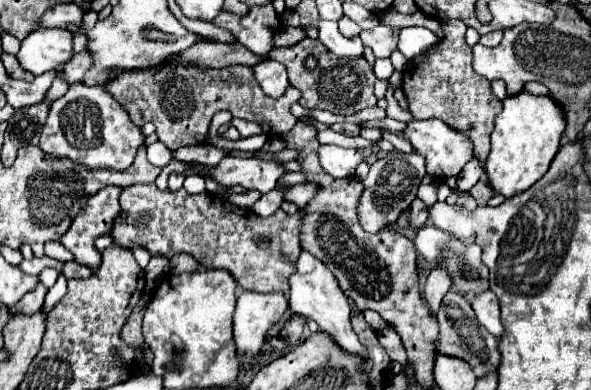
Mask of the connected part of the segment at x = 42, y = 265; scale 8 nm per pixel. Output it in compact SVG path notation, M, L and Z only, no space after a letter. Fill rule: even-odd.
M35 256L31 260L23 260L19 264L19 270L25 272L25 274L29 274L29 276L39 276L45 268L53 268L57 272L63 272L63 266L65 266L65 262L61 262L61 260L53 260L49 256L41 256L41 258Z

